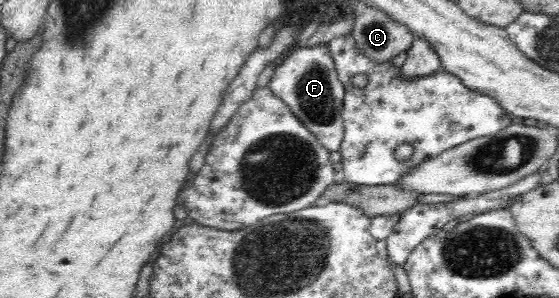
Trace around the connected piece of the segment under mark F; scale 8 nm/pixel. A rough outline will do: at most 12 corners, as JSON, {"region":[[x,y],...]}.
{"region":[[327,44],[292,46],[268,90],[338,152],[345,87]]}

